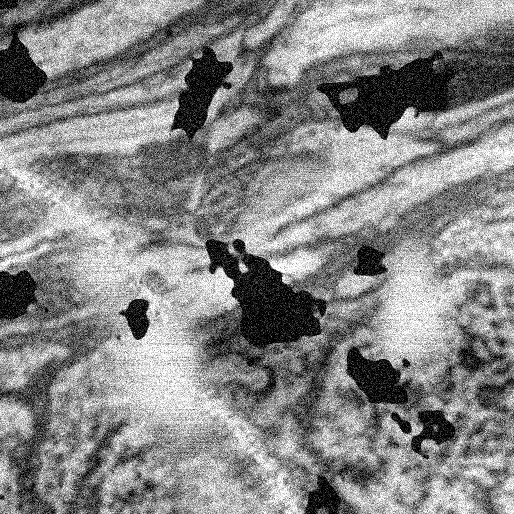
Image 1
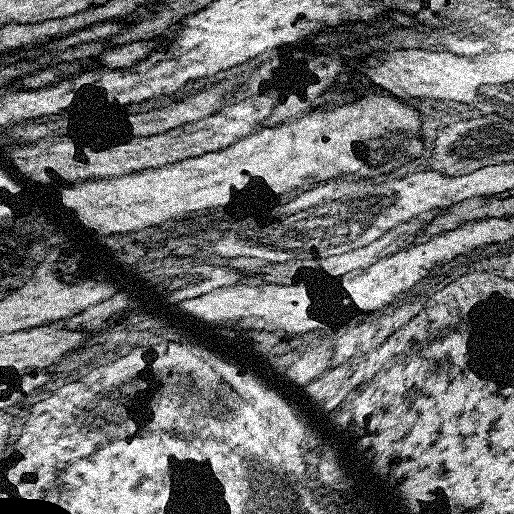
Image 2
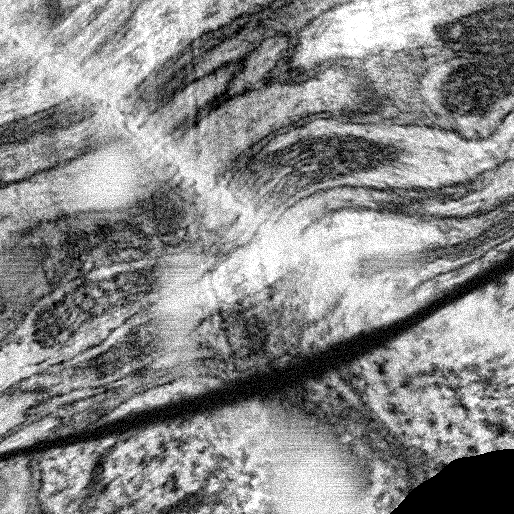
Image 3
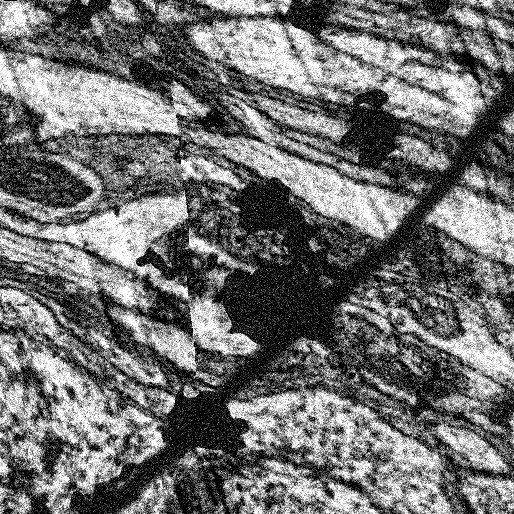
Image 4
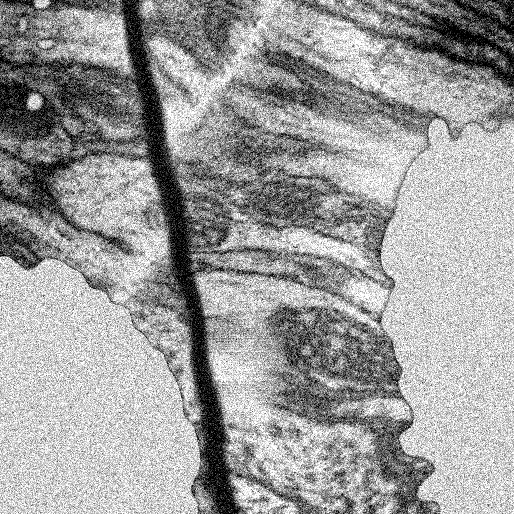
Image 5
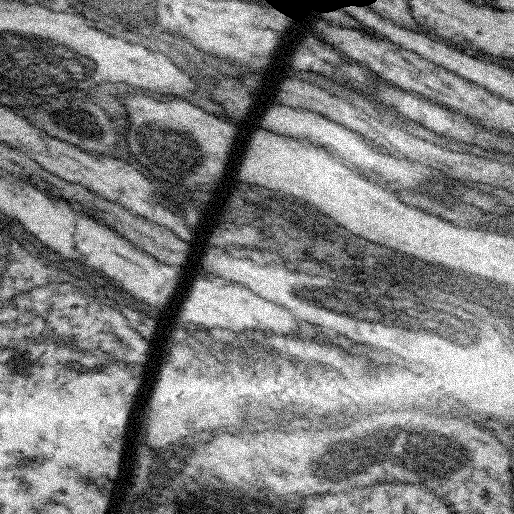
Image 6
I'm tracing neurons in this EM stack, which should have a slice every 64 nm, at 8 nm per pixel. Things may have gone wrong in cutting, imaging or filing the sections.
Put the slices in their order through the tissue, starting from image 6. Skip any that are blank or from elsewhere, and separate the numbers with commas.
6, 2, 3, 4, 1, 5

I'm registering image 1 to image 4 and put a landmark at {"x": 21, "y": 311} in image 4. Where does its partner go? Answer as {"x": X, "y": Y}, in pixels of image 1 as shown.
{"x": 457, "y": 250}

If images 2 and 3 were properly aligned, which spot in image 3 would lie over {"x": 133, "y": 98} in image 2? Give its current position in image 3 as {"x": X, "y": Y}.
{"x": 128, "y": 85}

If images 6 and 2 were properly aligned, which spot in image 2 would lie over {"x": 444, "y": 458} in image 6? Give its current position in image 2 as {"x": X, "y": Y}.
{"x": 89, "y": 413}

